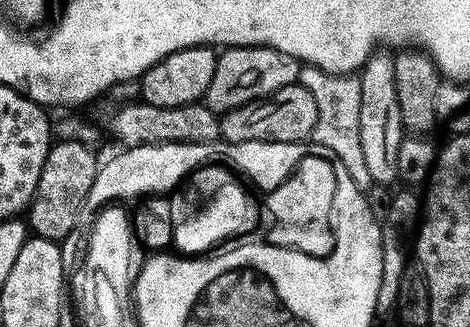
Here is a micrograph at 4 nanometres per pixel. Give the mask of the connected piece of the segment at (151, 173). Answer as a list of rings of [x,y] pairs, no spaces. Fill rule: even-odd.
[[[164,142],[150,146],[131,146],[122,149],[109,163],[102,165],[95,176],[95,184],[91,184],[89,197],[93,200],[113,198],[113,195],[137,194],[137,190],[147,193],[148,190],[161,190],[161,186],[169,186],[177,182],[197,158],[201,158],[203,142]]]

